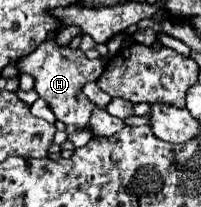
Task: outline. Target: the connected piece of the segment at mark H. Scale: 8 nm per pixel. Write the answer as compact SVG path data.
M54 35L48 41L44 41L32 55L20 59L16 63L16 67L22 73L28 73L36 79L38 95L50 105L50 109L54 111L58 121L62 121L64 125L74 125L74 127L86 127L88 125L88 119L92 115L94 105L82 93L82 87L88 81L96 81L102 75L102 71L104 71L104 61L102 59L90 61L80 49L58 47L56 45L56 35Z

